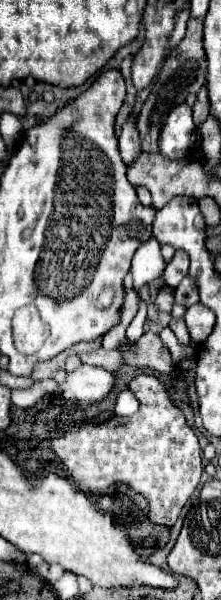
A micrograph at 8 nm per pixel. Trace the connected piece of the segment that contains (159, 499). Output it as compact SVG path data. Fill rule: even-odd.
M140 374L130 382L140 400L140 410L130 416L114 416L104 424L86 424L52 440L56 458L80 490L100 494L112 484L126 484L150 504L150 522L174 526L184 504L202 476L200 446L184 414L172 404L168 390L156 376Z

